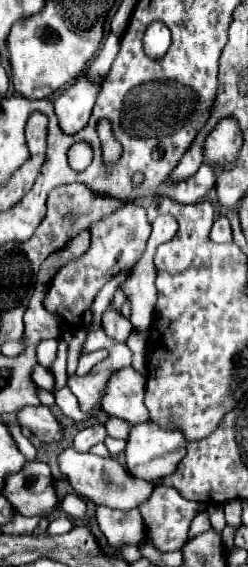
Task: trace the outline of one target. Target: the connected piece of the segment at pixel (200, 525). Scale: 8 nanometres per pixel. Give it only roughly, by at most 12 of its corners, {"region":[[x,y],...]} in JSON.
{"region":[[202,511],[190,523],[188,537],[204,533],[210,527],[208,511]]}

